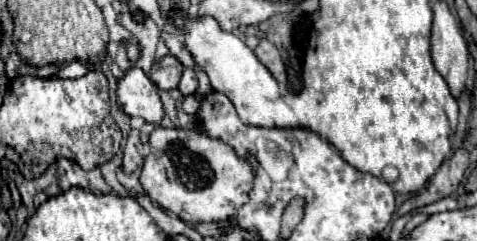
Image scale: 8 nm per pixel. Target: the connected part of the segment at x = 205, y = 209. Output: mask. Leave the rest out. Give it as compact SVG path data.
M157 125L149 137L149 145L151 151L141 169L141 185L151 201L175 213L185 223L229 221L235 211L249 201L253 167L221 139L191 129L167 129Z

